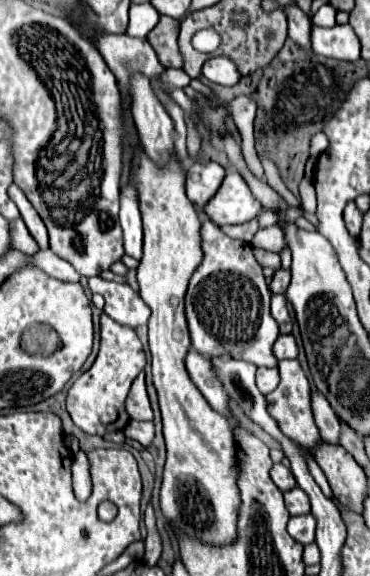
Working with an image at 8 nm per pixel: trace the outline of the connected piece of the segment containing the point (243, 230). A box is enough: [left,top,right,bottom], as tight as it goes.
[221,219,259,243]

